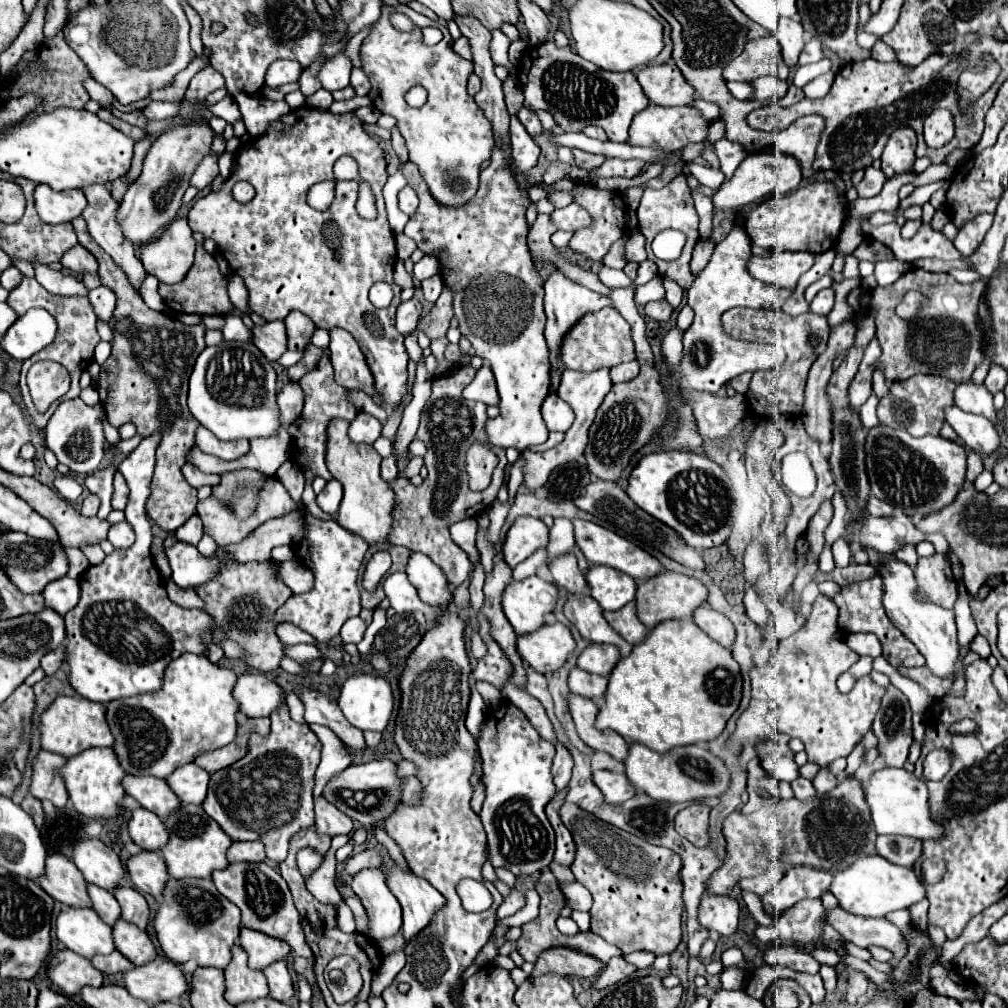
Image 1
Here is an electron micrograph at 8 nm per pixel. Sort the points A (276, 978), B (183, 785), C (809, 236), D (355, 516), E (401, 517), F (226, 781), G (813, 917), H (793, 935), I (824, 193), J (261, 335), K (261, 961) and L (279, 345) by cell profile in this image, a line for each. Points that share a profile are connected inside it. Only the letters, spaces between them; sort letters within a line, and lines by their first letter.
A
B
C I
D
E
F
G H
J L
K

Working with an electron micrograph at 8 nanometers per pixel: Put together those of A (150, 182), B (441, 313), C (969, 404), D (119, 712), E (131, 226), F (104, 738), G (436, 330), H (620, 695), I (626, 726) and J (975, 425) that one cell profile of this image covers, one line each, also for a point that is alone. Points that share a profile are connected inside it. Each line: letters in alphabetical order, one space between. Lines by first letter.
A E
B G
C
D
F
H I
J

